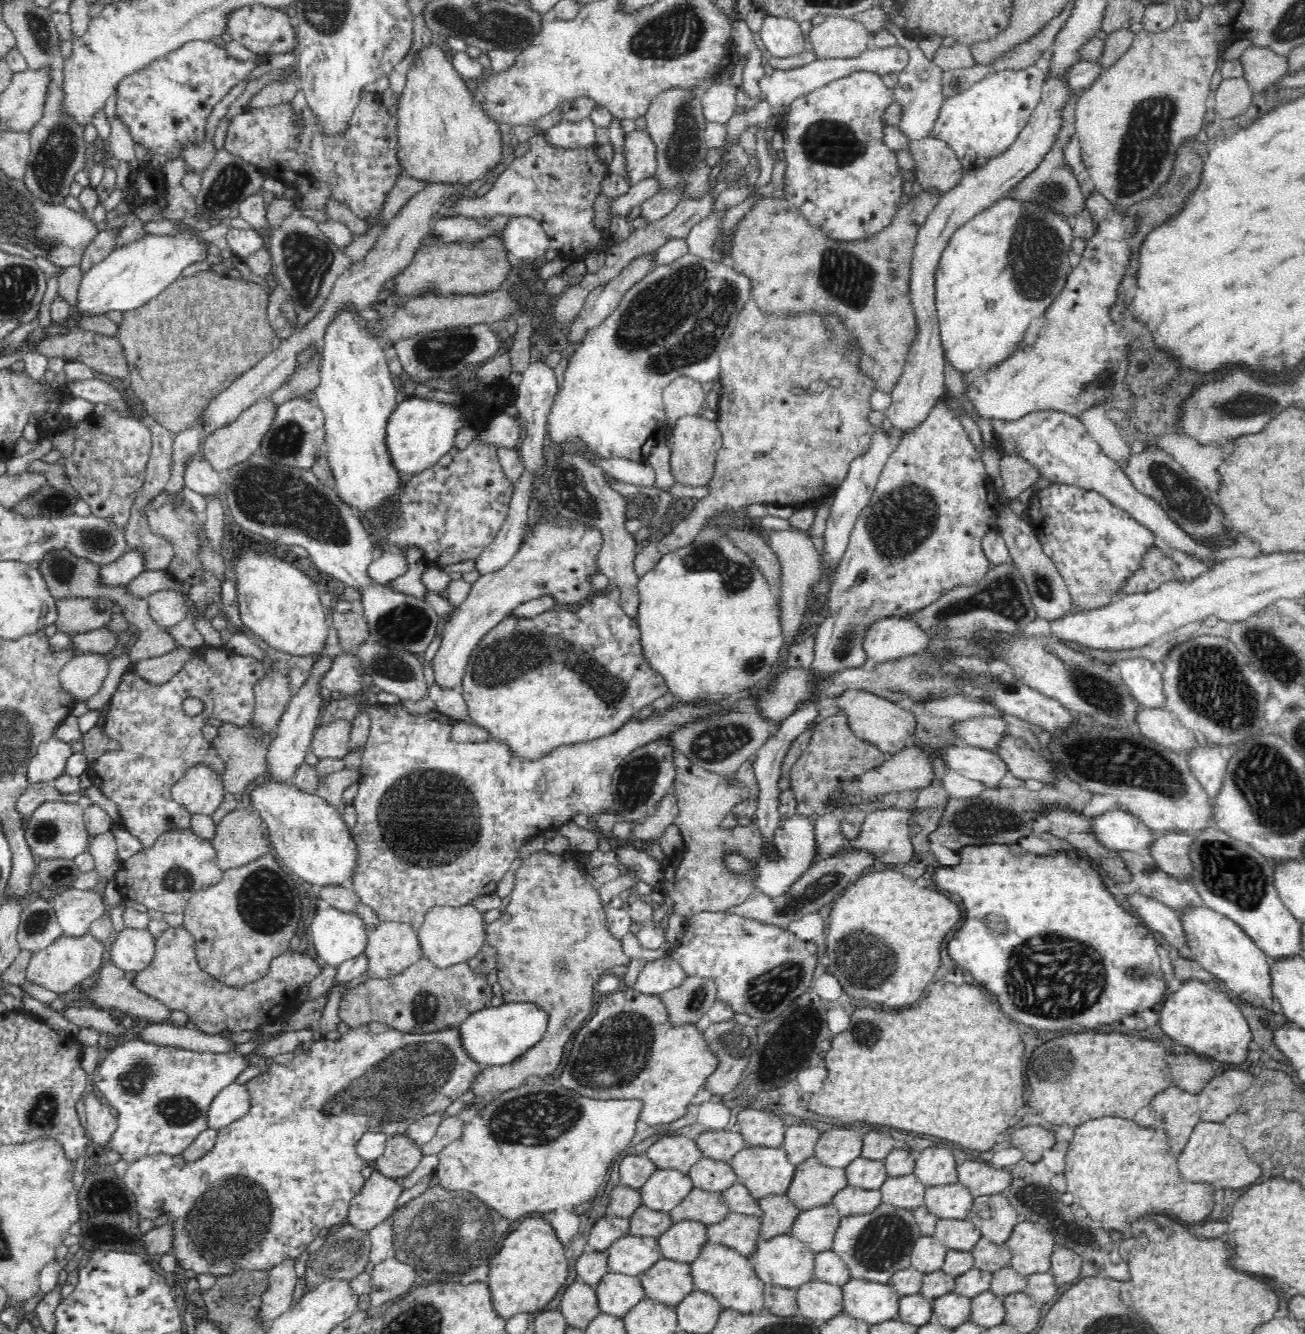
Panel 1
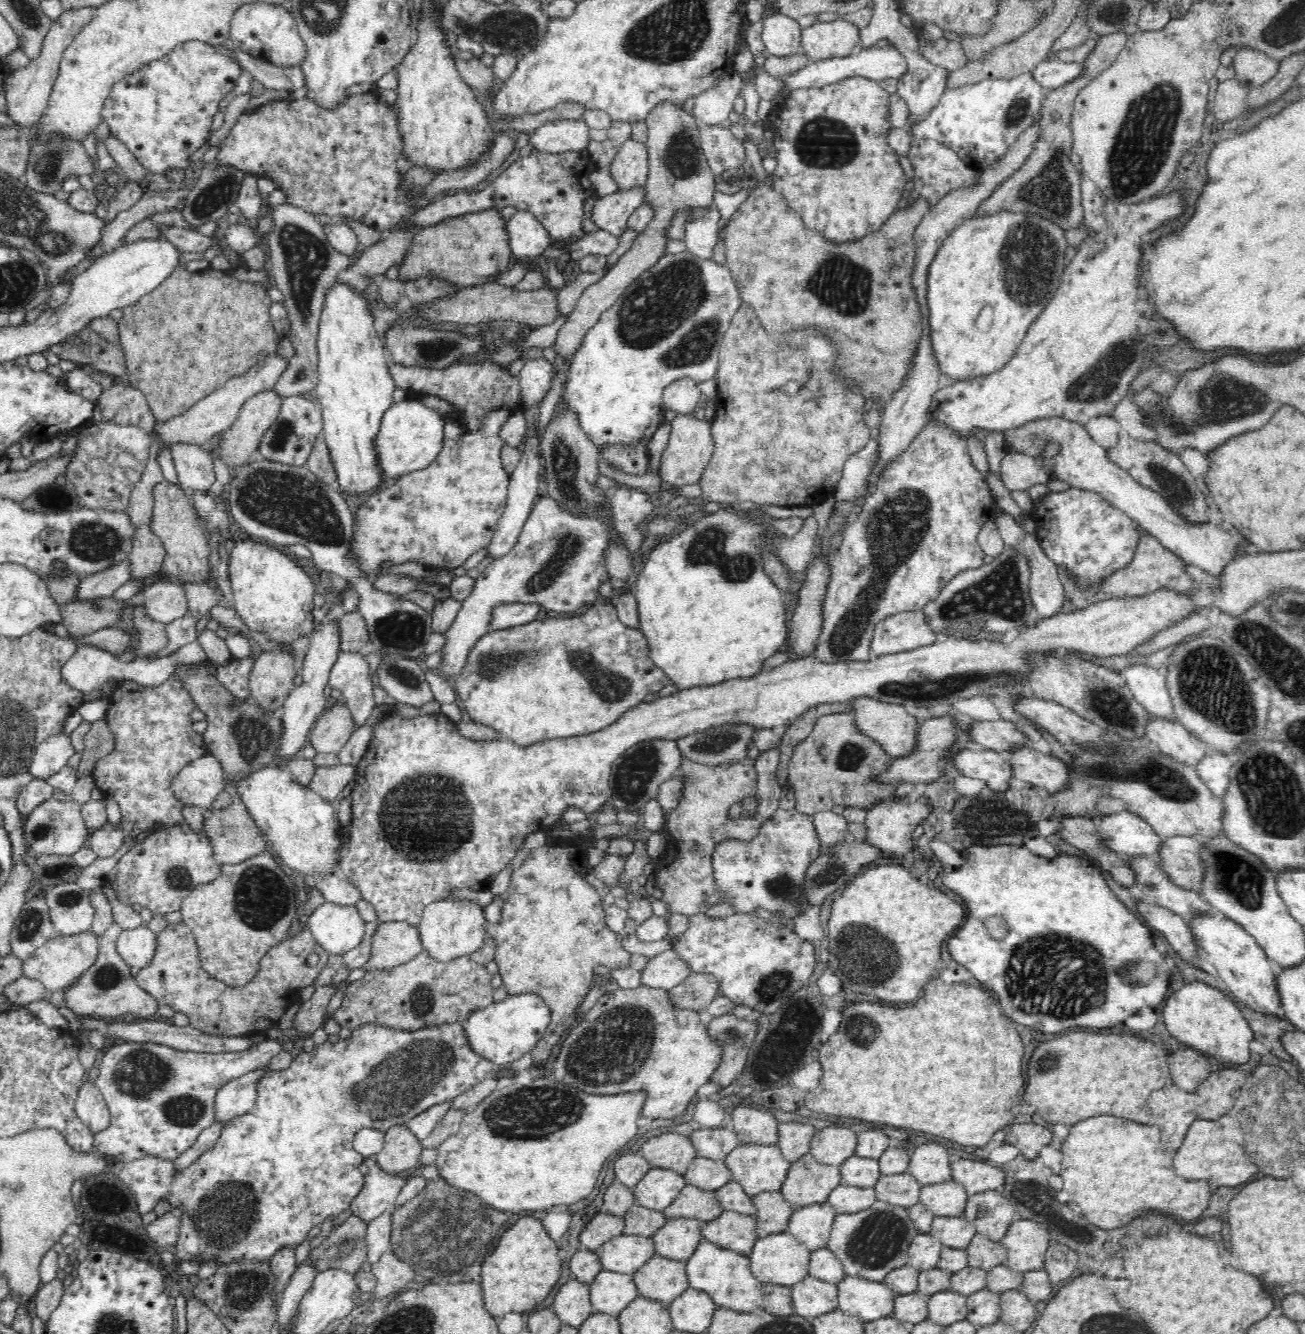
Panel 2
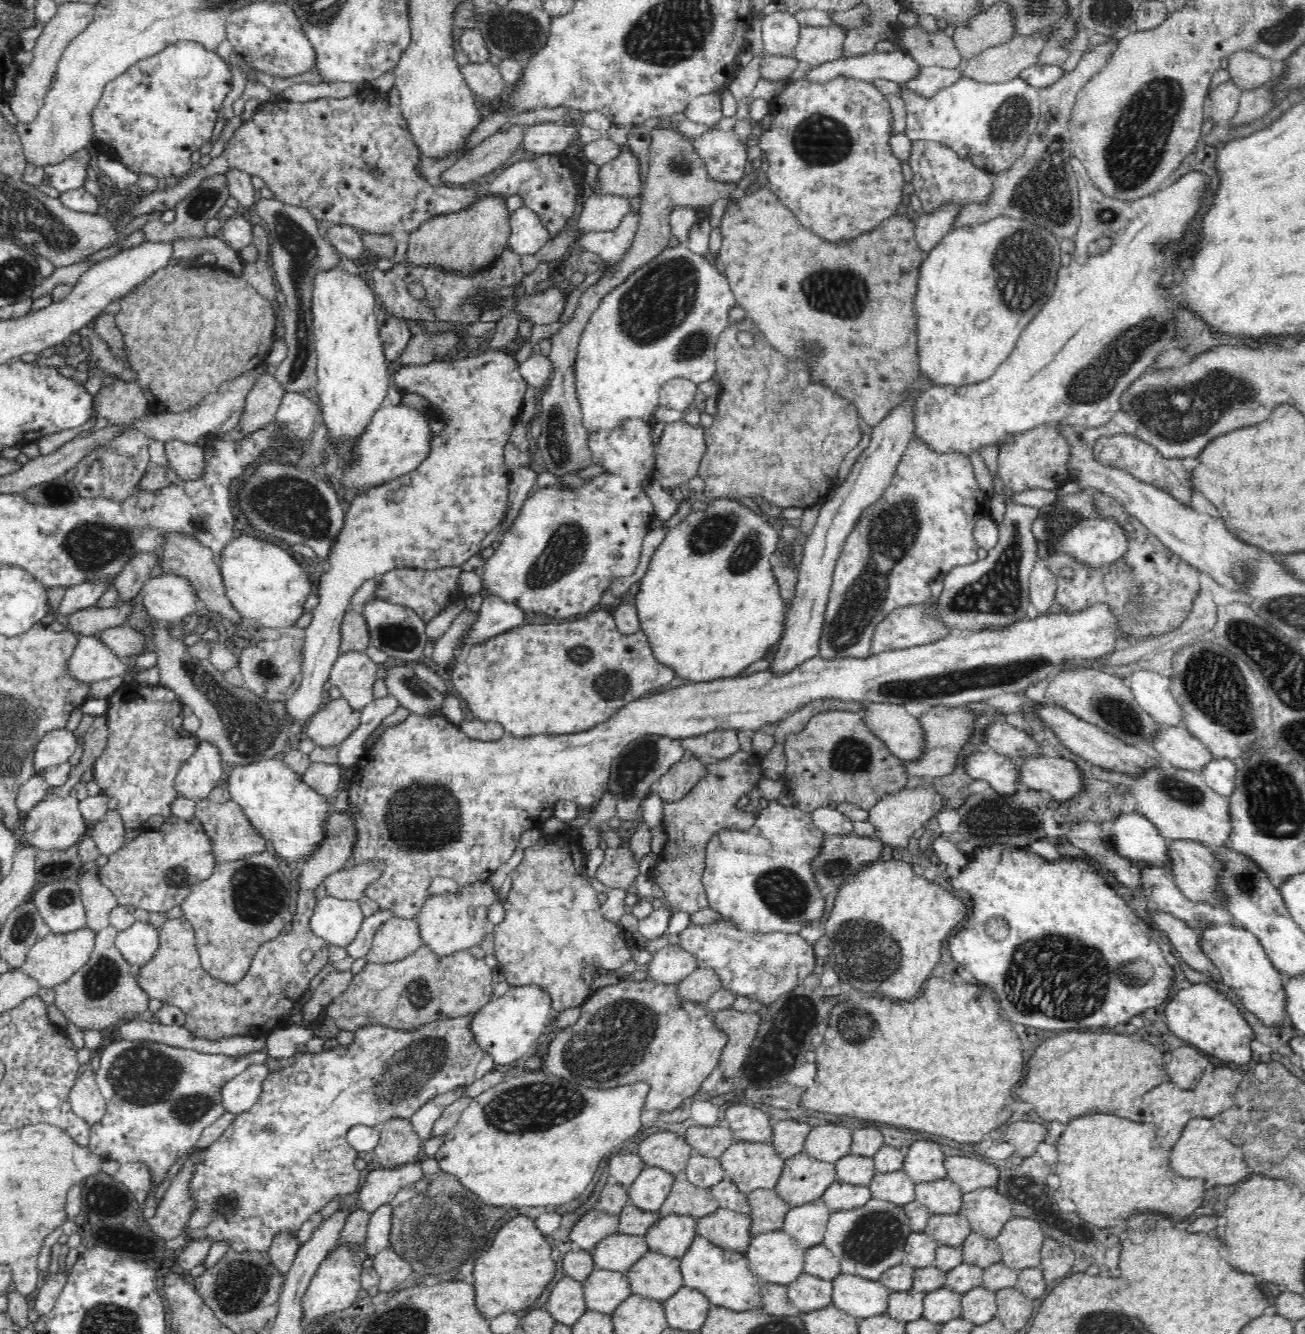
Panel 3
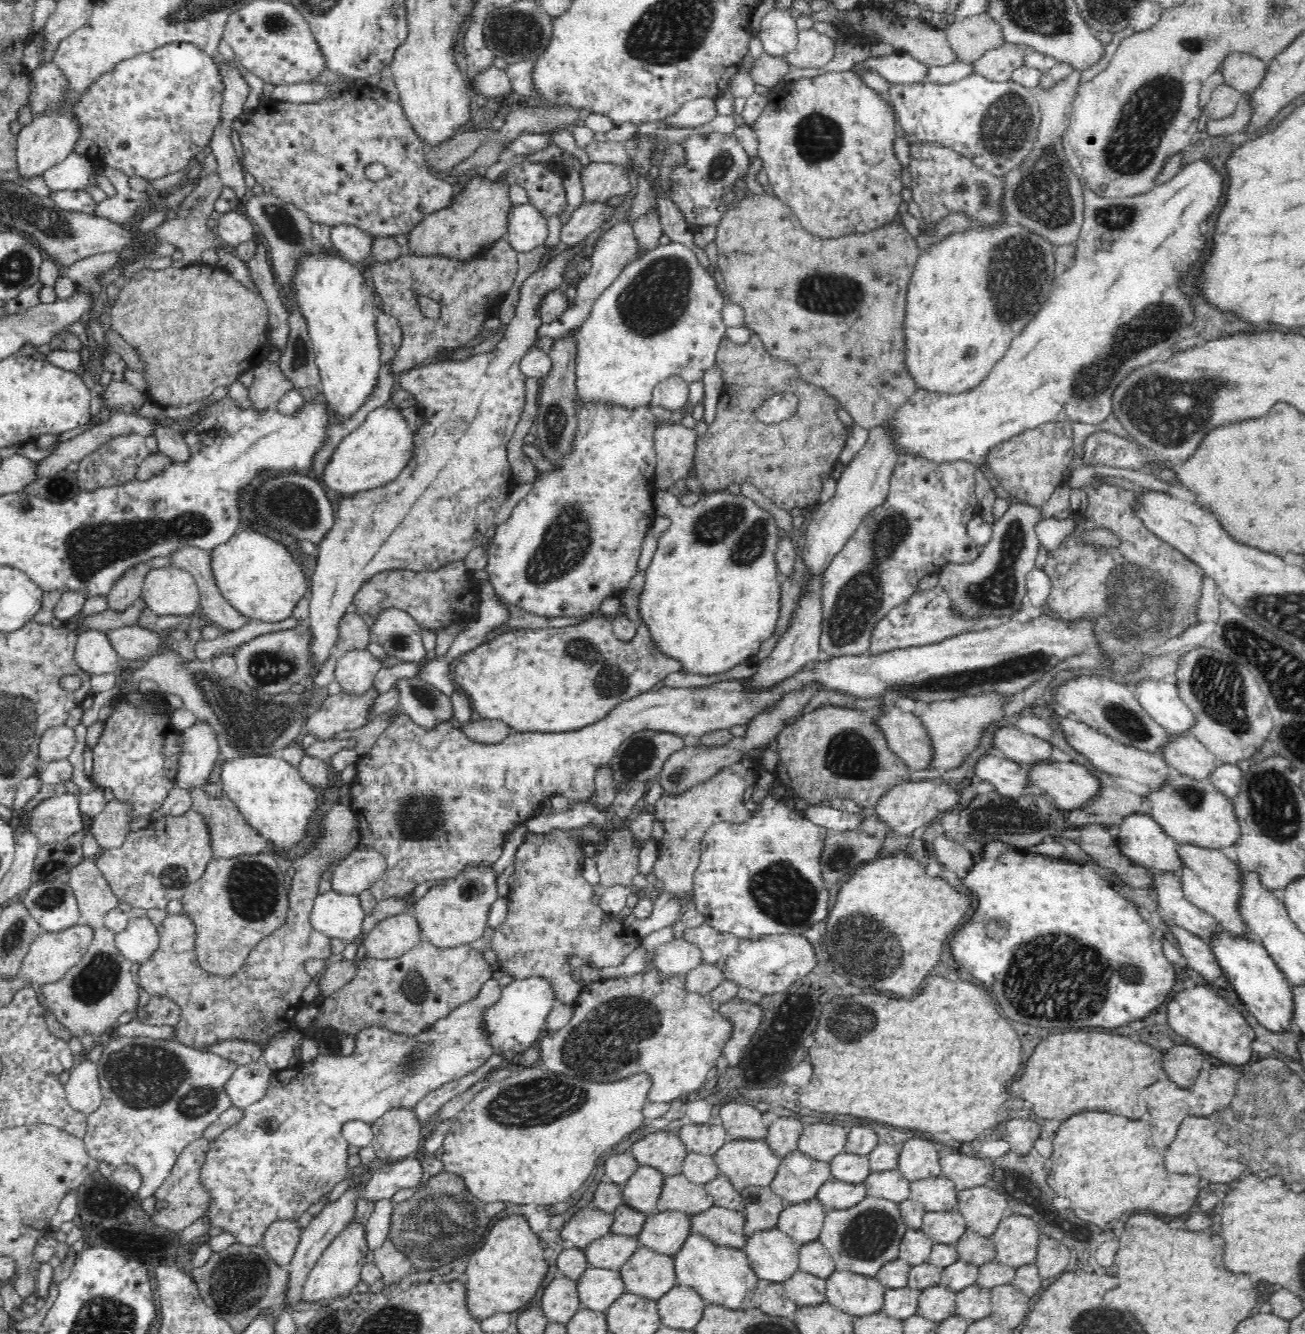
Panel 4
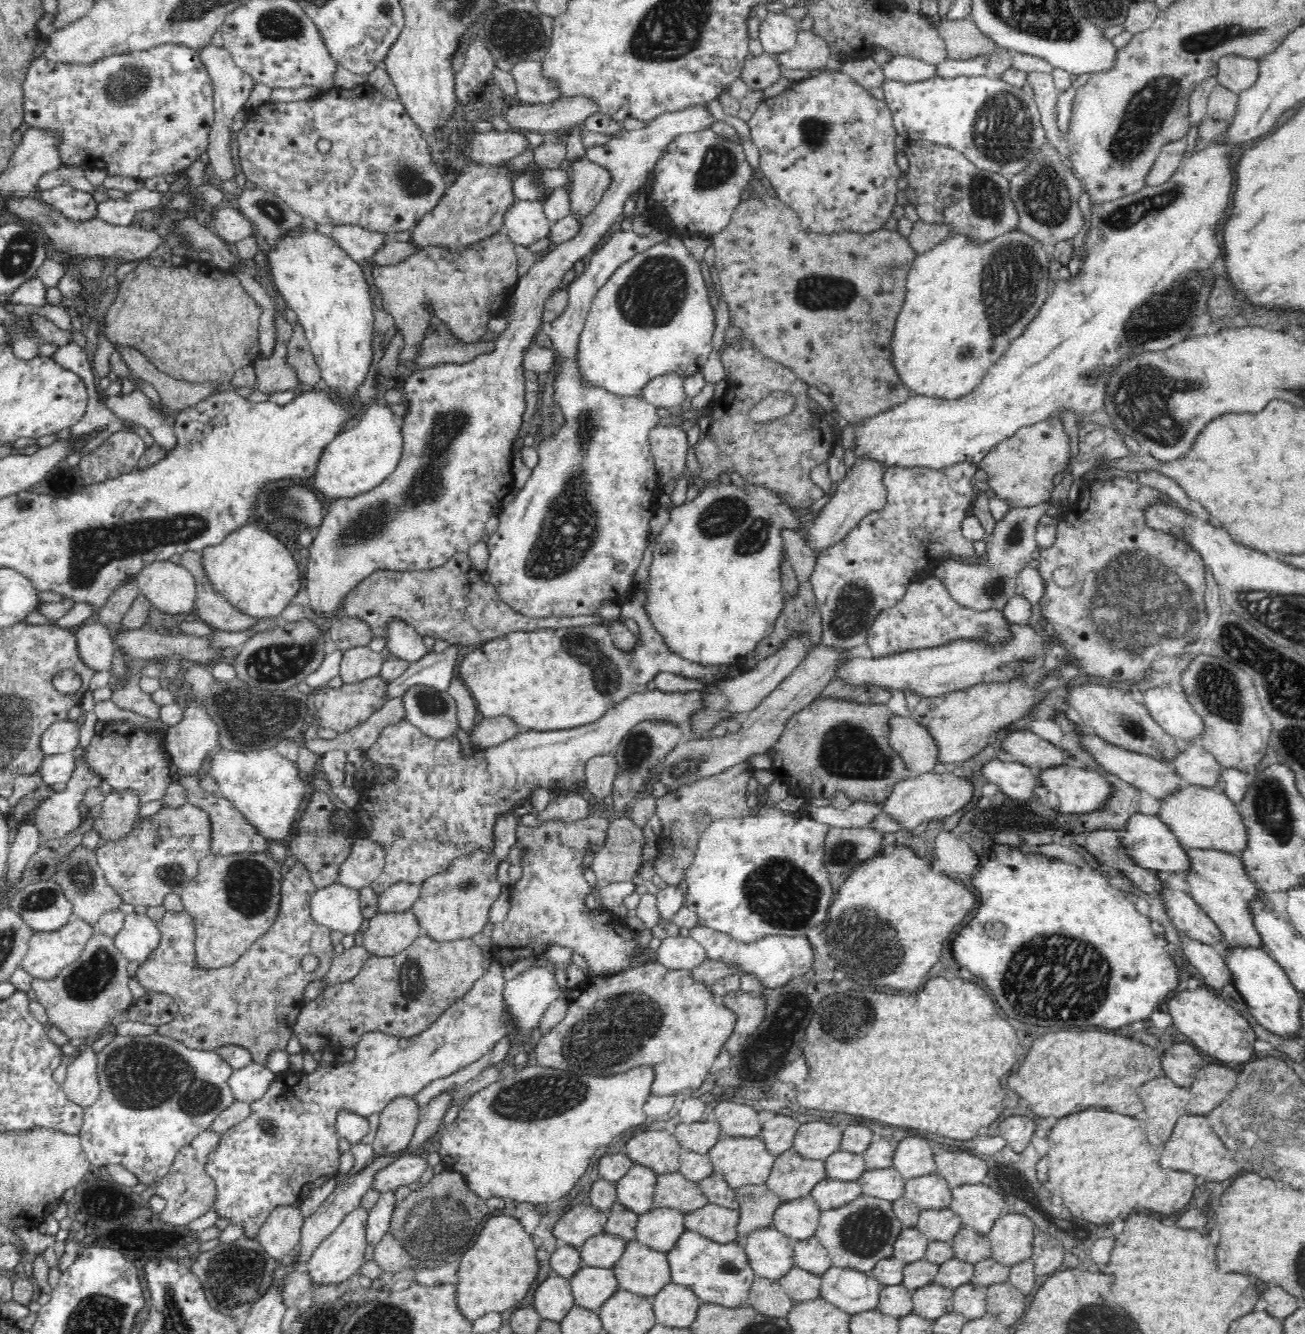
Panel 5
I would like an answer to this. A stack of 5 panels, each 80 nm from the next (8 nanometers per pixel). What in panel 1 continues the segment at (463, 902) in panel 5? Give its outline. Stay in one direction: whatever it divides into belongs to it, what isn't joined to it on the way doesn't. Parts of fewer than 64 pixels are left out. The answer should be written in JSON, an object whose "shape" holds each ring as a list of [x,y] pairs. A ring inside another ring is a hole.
{"shape":[[[472,904],[431,906],[423,916],[418,938],[423,955],[438,967],[454,966],[476,957],[485,943],[486,929],[482,913]]]}

